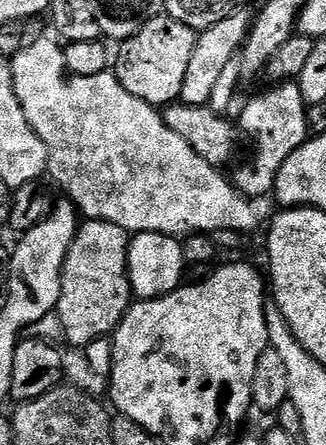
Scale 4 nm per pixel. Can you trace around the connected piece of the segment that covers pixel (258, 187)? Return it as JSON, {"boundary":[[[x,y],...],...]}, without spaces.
{"boundary":[[[284,83],[279,86],[277,93],[269,97],[256,97],[240,113],[238,129],[241,134],[248,136],[252,144],[252,158],[245,165],[237,167],[230,173],[233,188],[243,197],[257,199],[273,192],[276,188],[278,171],[282,171],[282,163],[298,151],[310,136],[308,127],[308,106],[302,99],[302,91],[299,84]]]}

